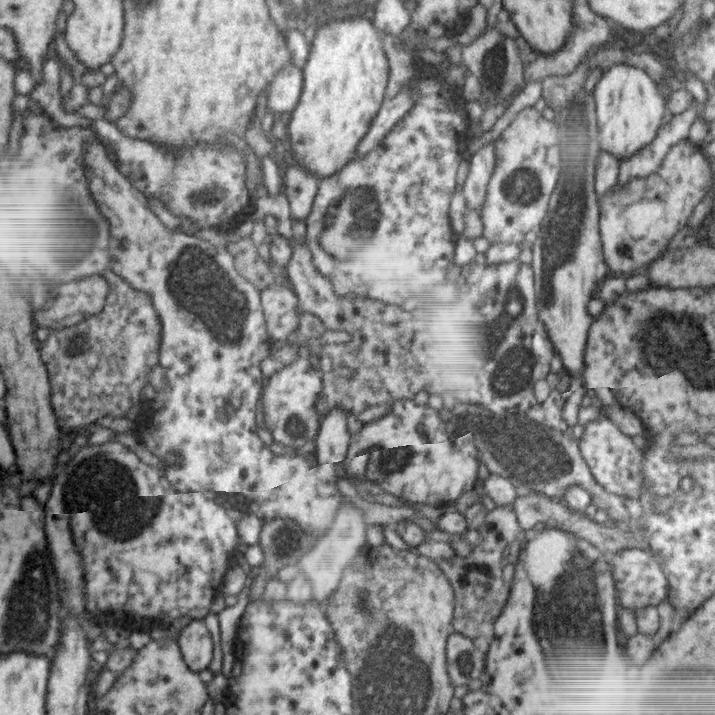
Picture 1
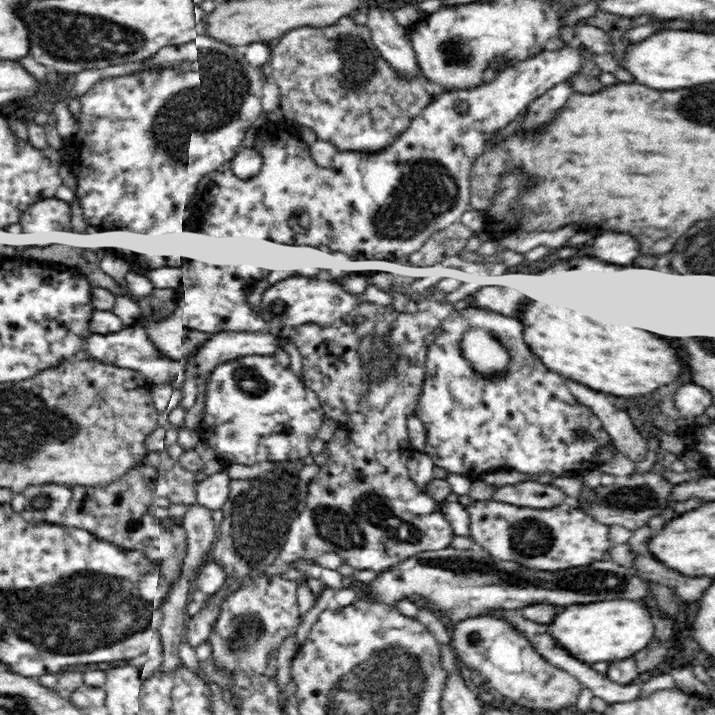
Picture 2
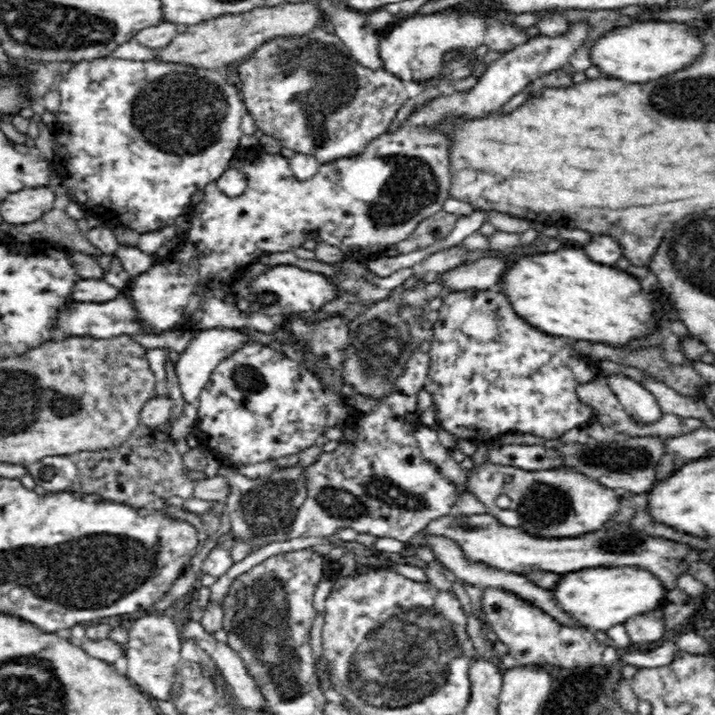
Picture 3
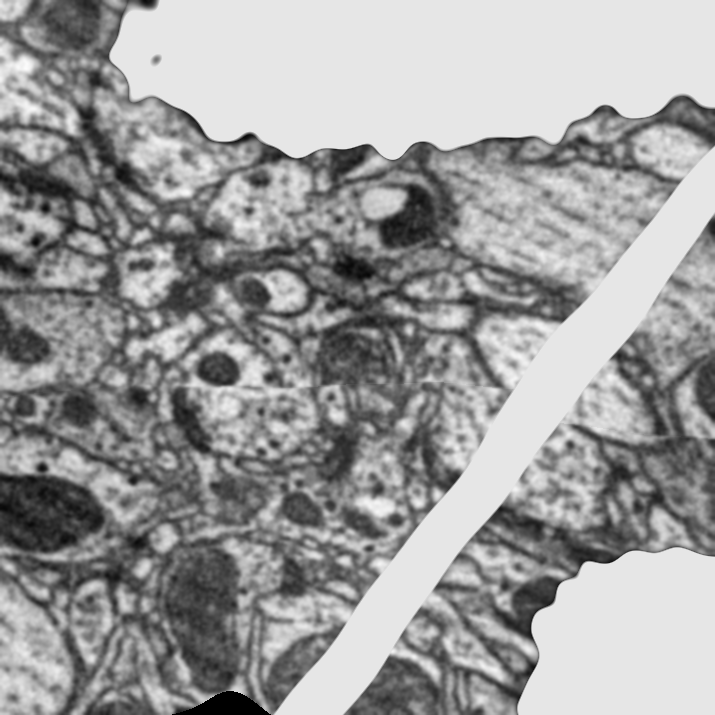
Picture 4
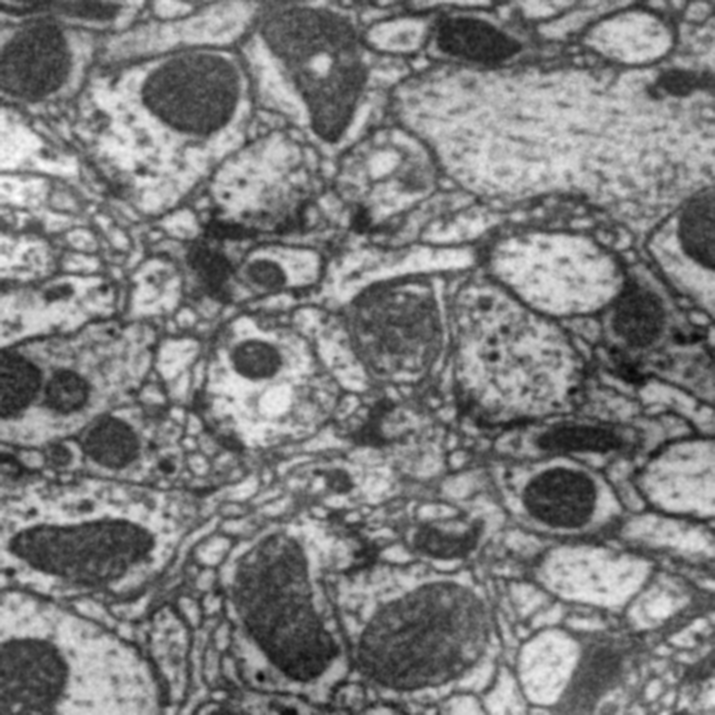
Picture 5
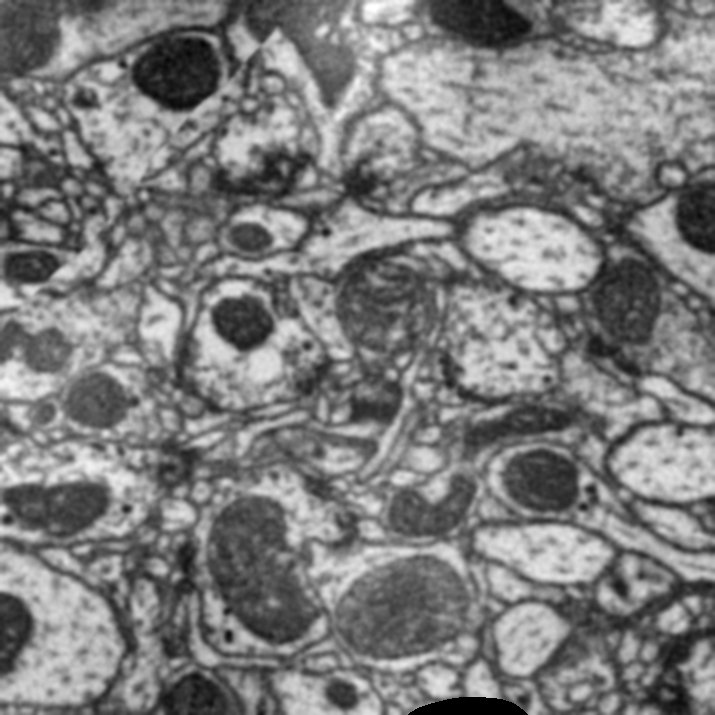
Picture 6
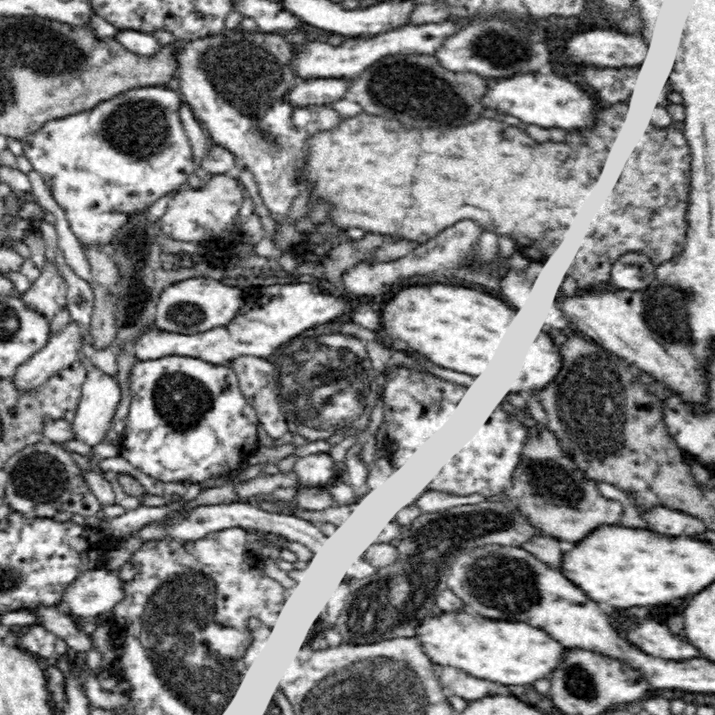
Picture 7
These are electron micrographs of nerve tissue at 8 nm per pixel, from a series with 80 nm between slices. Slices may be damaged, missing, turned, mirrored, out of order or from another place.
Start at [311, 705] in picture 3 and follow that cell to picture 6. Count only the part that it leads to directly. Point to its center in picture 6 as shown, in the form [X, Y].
[248, 559]

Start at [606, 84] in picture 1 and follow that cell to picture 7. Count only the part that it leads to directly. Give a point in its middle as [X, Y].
[512, 654]

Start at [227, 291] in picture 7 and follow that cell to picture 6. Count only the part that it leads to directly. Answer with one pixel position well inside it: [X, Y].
[255, 230]

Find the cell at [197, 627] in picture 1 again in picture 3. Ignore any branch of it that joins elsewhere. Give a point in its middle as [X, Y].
[23, 207]

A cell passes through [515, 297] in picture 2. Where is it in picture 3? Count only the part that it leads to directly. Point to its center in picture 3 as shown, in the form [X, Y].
[483, 275]

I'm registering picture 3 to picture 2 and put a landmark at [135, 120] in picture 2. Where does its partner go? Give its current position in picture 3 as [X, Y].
[117, 110]

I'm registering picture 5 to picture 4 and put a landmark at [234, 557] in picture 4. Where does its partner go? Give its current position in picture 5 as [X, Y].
[296, 547]

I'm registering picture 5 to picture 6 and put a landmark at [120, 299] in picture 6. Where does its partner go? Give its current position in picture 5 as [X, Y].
[130, 339]

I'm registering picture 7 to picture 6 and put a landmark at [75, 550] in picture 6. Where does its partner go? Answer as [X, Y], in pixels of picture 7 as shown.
[10, 624]

